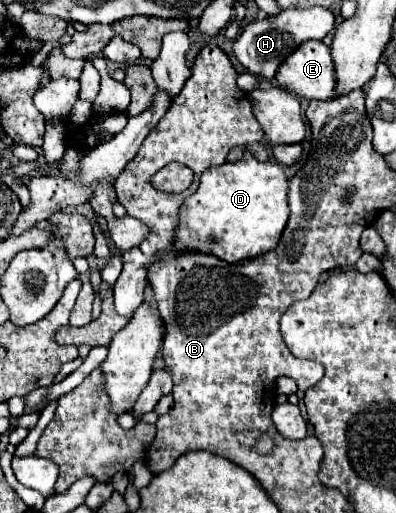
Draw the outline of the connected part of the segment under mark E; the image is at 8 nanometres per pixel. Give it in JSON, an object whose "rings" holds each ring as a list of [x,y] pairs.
{"rings":[[[303,42],[279,68],[275,74],[275,80],[279,86],[295,96],[307,98],[307,100],[329,100],[335,98],[335,68],[333,68],[333,58],[331,58],[331,48],[325,46],[323,42]]]}

